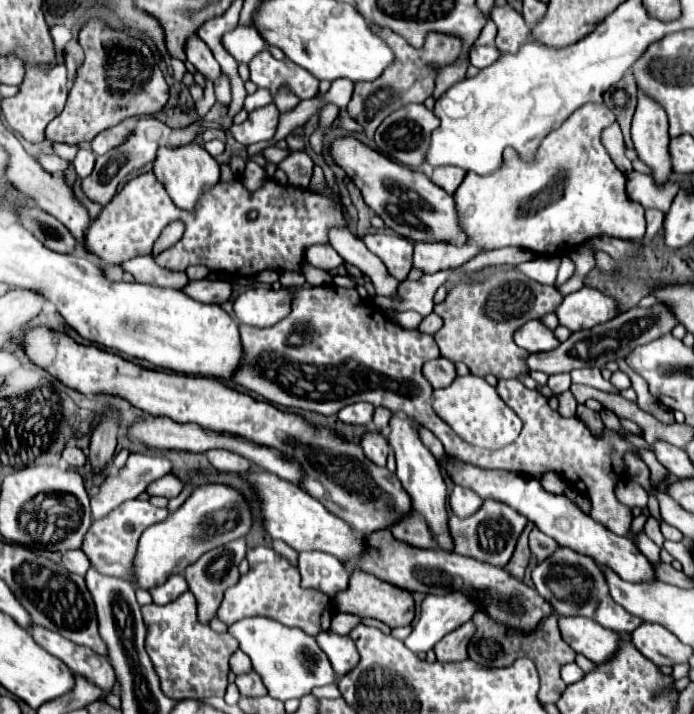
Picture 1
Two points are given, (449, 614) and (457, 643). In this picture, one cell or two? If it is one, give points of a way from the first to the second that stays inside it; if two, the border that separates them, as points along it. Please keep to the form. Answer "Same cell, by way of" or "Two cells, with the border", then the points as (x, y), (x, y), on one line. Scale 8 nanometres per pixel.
Two cells, with the border (434, 649), (448, 633), (472, 620)

